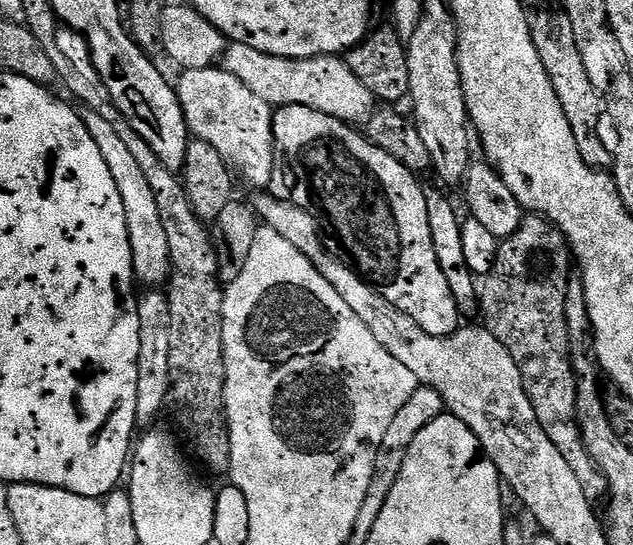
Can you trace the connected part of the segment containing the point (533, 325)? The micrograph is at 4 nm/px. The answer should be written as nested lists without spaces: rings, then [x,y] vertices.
[[[526,216],[522,220],[519,231],[515,231],[515,235],[504,238],[497,246],[497,262],[493,264],[491,271],[483,279],[482,285],[485,286],[481,289],[481,313],[485,316],[484,328],[489,329],[491,335],[495,335],[495,339],[499,339],[499,343],[503,343],[503,347],[507,347],[507,351],[511,351],[511,359],[515,359],[515,363],[523,375],[523,387],[527,391],[527,399],[531,399],[531,407],[535,407],[535,419],[539,419],[539,427],[543,427],[543,431],[547,431],[547,439],[551,439],[551,443],[555,443],[555,447],[559,447],[563,459],[567,459],[568,465],[571,466],[571,471],[575,471],[575,479],[579,479],[579,483],[583,487],[583,495],[587,495],[589,501],[597,503],[600,502],[600,497],[602,500],[608,494],[609,481],[597,469],[597,464],[593,462],[591,455],[585,450],[585,444],[581,438],[581,428],[577,422],[577,376],[569,358],[569,336],[567,335],[567,287],[570,274],[571,254],[569,245],[565,242],[565,236],[550,221],[546,221],[544,216]]]

